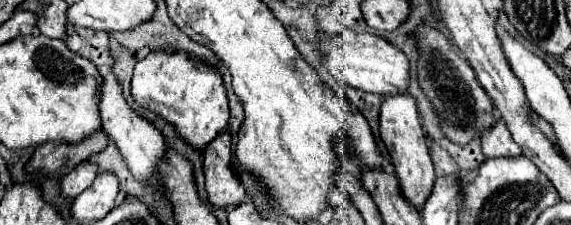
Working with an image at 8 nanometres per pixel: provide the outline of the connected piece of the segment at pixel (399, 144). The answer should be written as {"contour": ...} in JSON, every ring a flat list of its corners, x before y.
{"contour":[[389,95,385,97,385,103,381,105,381,139,391,155,391,163,395,165,395,173,399,177,401,195,417,209,425,205,425,199,433,191,435,183,435,171,433,161,429,157,429,149,425,143,425,133,419,121,419,111,415,105,415,99,411,95]]}

